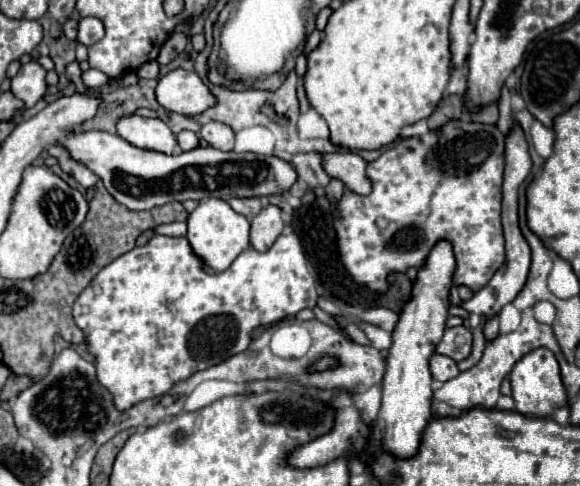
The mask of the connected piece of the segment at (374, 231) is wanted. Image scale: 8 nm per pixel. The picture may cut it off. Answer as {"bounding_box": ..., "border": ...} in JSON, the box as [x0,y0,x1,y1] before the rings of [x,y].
{"bounding_box":[335,119,505,293],"border":[[[457,119],[457,121],[447,123],[443,129],[429,131],[429,133],[425,133],[421,137],[403,139],[393,149],[387,149],[377,161],[371,161],[367,165],[367,177],[373,183],[373,191],[367,197],[345,191],[345,195],[341,197],[341,201],[337,205],[339,217],[335,219],[335,231],[337,231],[337,239],[339,239],[341,261],[343,261],[345,269],[349,271],[349,275],[357,283],[361,283],[361,285],[365,285],[365,287],[369,287],[373,291],[383,293],[389,287],[387,285],[387,275],[389,273],[405,271],[407,267],[417,267],[419,269],[423,265],[429,249],[433,247],[433,243],[439,241],[439,239],[449,239],[453,243],[453,251],[455,251],[455,259],[457,259],[457,269],[453,273],[453,285],[467,285],[473,291],[481,289],[505,261],[505,243],[503,243],[503,231],[501,231],[501,185],[503,185],[503,167],[505,167],[505,157],[503,155],[505,155],[505,137],[495,125],[483,125],[483,123],[475,123],[471,119]]]}

